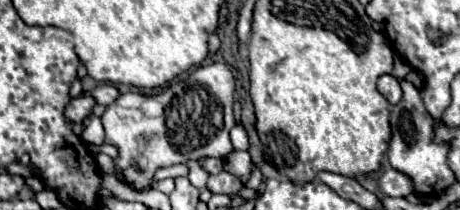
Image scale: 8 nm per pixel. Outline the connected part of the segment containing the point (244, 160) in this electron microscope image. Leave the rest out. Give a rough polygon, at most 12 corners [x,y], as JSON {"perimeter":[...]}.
{"perimeter":[[230,151],[222,157],[224,171],[250,179],[252,161],[248,151]]}

